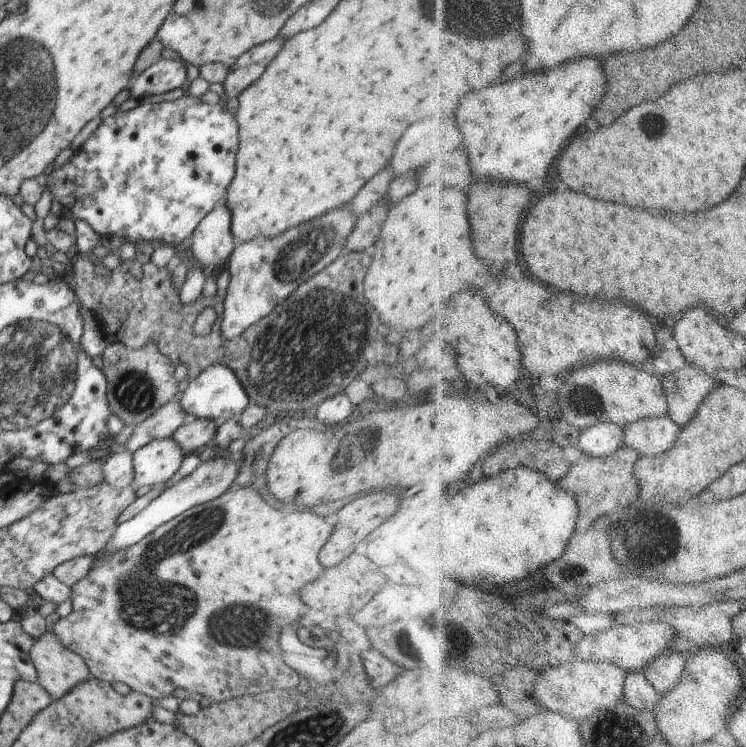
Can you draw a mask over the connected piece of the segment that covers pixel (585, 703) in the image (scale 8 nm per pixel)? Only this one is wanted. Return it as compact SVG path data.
M580 660L572 663L549 668L537 682L535 686L535 696L537 700L548 708L548 711L562 713L566 716L572 716L577 721L583 722L586 718L605 711L607 708L614 710L618 704L625 700L626 681L630 671L618 665L607 663L606 661L584 661Z

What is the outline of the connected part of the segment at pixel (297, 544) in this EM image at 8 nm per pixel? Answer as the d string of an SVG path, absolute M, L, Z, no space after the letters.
M236 487L228 489L222 496L214 500L205 502L200 506L184 511L177 517L170 519L147 534L141 541L135 542L127 549L118 551L117 553L108 553L89 570L89 573L79 580L74 586L71 586L72 594L72 611L67 617L62 617L55 624L54 632L58 635L59 641L66 645L70 650L82 655L87 662L88 668L94 678L103 681L124 682L130 686L132 692L145 694L155 704L152 707L152 717L165 724L177 724L177 716L180 713L188 713L194 716L201 708L196 701L182 702L177 710L165 709L158 704L161 699L167 698L178 692L178 688L189 690L192 694L202 694L208 696L212 703L218 701L229 701L230 699L242 696L236 694L236 684L244 686L244 690L265 690L269 691L270 678L260 680L256 678L254 682L250 678L244 678L244 674L240 672L240 666L236 664L236 656L234 650L222 642L216 640L216 628L282 628L284 630L284 616L288 622L294 622L302 616L308 614L308 606L304 606L304 602L300 600L300 588L308 582L312 582L314 578L318 578L318 574L322 572L322 566L318 562L318 552L320 548L326 544L328 536L332 534L334 526L328 524L322 516L312 514L312 512L298 512L298 510L282 510L274 508L264 500L264 493L259 492L254 487Z

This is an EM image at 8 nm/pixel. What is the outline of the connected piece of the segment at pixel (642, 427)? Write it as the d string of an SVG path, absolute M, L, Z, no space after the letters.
M669 414L642 419L625 429L625 441L644 456L660 457L676 446L683 429Z

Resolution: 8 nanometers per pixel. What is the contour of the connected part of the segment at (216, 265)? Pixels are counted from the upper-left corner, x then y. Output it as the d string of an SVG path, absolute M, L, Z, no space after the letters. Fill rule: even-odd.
M224 204L214 207L192 234L191 252L206 272L220 271L235 247L231 233L231 212Z

